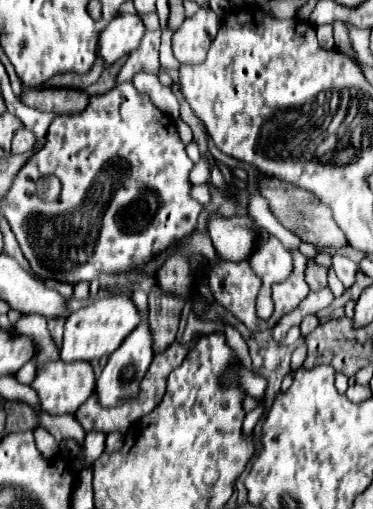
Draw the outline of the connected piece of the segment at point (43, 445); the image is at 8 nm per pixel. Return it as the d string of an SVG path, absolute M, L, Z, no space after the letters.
M45 429L34 430L34 439L37 449L48 460L51 460L59 450L59 445L54 442L54 437Z

